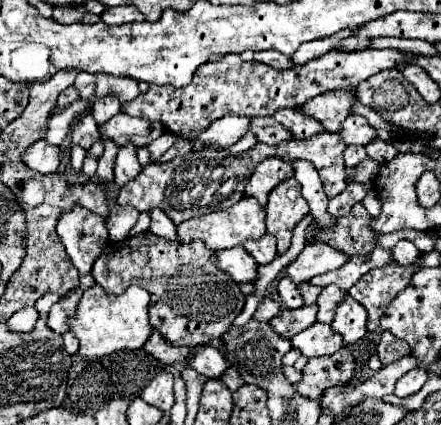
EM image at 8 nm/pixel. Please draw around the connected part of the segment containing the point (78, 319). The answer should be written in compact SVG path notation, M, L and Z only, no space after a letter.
M101 285L89 287L79 305L75 317L67 319L71 333L79 339L79 355L103 357L125 349L139 349L151 335L151 323L147 315L149 293L137 285L131 285L121 295L107 295Z

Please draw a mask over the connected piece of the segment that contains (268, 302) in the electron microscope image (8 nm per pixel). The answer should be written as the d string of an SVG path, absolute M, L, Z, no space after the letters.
M265 297L254 313L254 318L257 319L257 321L269 321L271 317L275 317L279 311L281 311L279 303L273 301L273 299Z

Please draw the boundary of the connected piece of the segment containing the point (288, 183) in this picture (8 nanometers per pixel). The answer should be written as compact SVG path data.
M289 177L269 193L267 233L277 237L277 253L285 253L291 243L295 225L309 213L309 205L301 195L301 185Z

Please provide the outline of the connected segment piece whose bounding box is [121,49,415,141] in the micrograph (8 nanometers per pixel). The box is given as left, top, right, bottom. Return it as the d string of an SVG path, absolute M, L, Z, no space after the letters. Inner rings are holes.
M369 49L369 51L329 51L319 59L313 59L301 67L291 67L277 71L259 61L243 61L239 55L223 55L213 63L203 63L193 81L187 87L165 87L151 85L147 93L137 99L123 103L121 111L131 117L141 117L149 121L161 121L169 131L183 139L193 139L211 121L225 115L273 115L281 107L301 107L309 99L343 87L357 87L377 71L393 69L401 59L411 59L415 53L405 53L399 49Z

